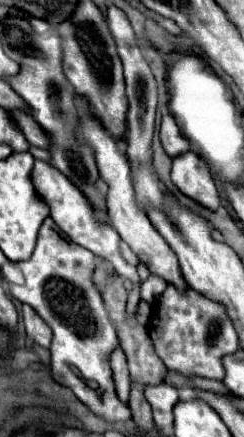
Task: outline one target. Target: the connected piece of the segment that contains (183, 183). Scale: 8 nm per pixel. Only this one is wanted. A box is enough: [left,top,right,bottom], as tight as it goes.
[171,152,219,210]

